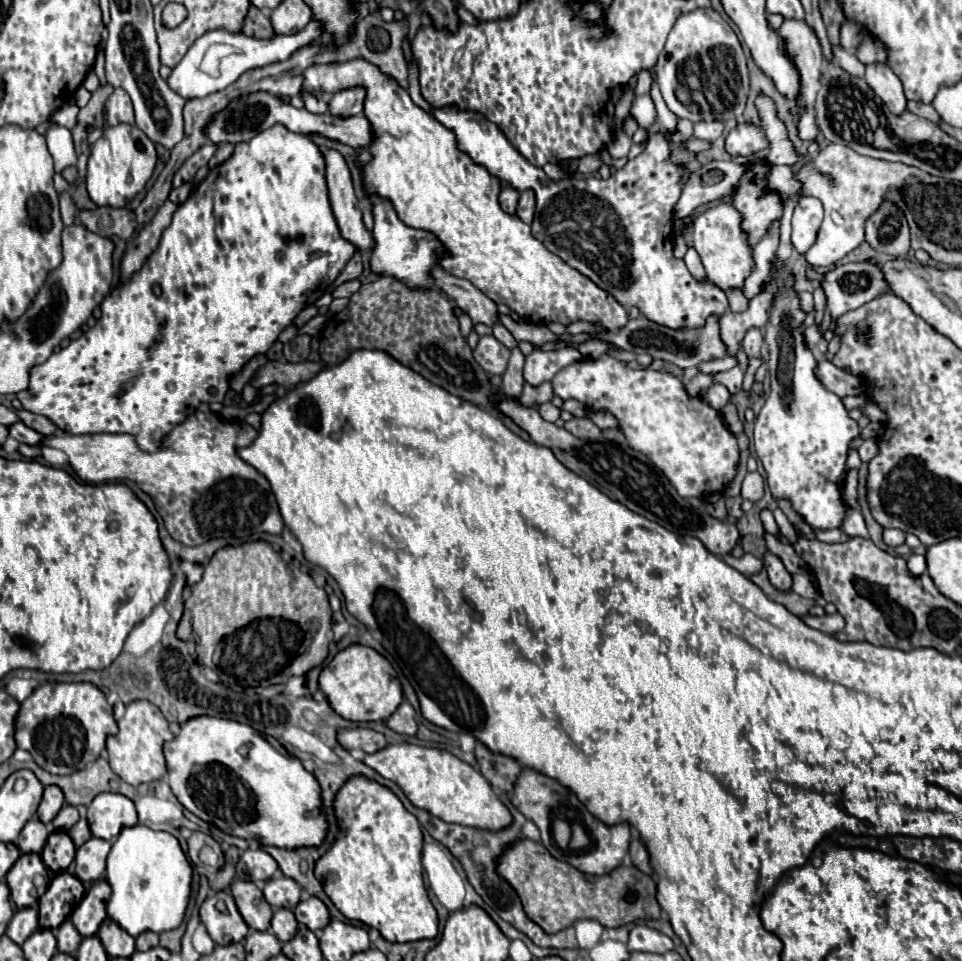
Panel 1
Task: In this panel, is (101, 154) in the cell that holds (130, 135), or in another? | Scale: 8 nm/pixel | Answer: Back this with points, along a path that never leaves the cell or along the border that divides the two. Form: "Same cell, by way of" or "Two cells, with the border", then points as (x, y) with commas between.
Same cell, by way of (116, 161)

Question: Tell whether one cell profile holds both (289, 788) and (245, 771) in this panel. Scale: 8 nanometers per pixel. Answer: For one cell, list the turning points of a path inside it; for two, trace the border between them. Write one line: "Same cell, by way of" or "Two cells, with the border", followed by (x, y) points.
Same cell, by way of (267, 782)

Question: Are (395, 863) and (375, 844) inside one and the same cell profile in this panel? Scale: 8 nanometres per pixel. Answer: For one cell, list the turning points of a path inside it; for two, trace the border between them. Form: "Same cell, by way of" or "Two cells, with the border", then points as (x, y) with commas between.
Same cell, by way of (385, 850)

